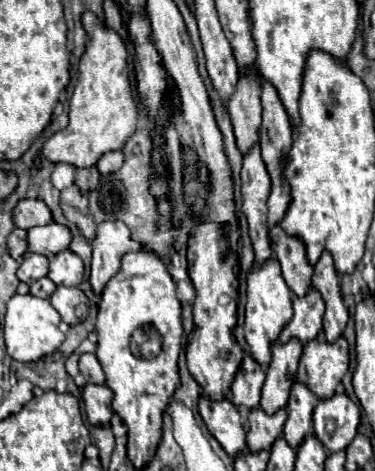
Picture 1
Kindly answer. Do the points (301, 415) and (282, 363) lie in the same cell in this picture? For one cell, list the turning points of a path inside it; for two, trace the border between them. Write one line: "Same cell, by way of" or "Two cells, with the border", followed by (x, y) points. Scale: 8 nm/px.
Two cells, with the border (286, 408), (292, 385), (294, 384), (294, 381), (296, 379)

